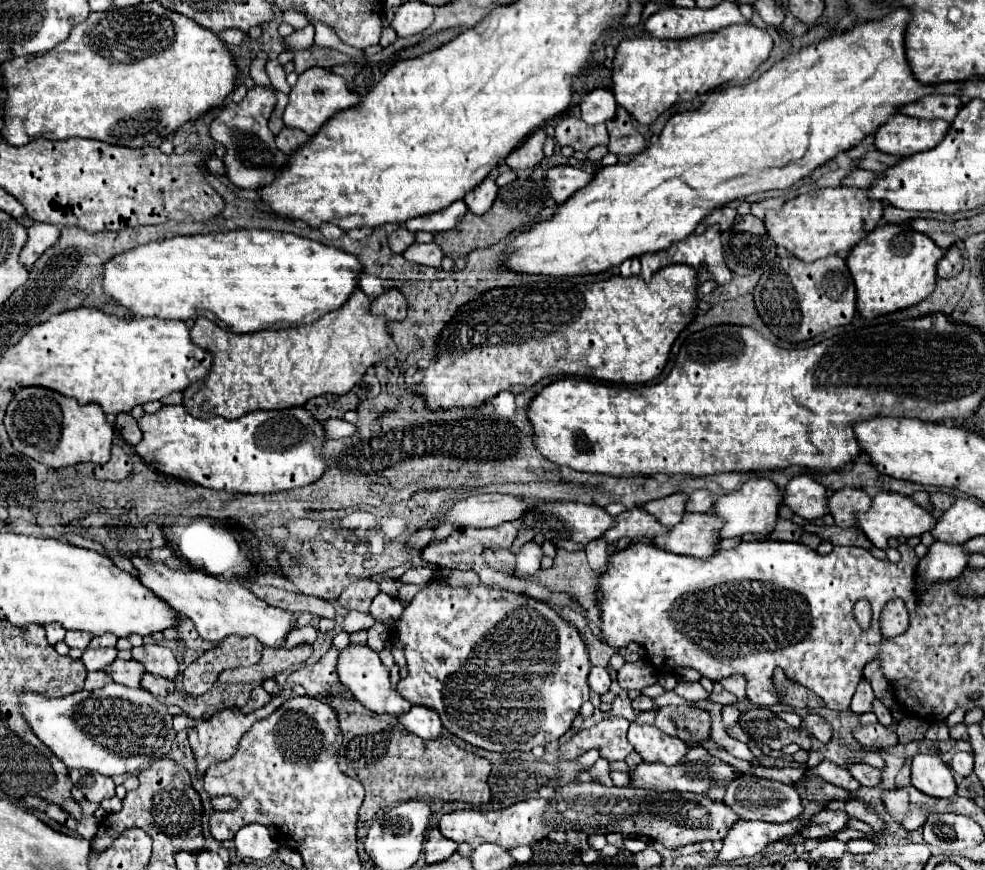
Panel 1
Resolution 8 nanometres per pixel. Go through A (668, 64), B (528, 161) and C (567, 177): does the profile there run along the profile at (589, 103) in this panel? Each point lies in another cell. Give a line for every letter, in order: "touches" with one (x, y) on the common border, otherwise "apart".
A: touches (614, 97)
B: apart
C: apart

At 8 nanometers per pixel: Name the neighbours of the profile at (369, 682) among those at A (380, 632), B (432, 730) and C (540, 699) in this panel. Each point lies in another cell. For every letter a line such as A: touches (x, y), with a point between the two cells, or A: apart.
A: touches (371, 649)
B: touches (405, 712)
C: touches (403, 698)

